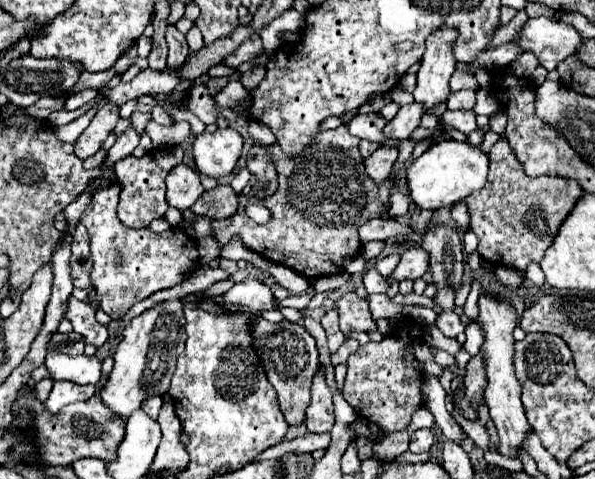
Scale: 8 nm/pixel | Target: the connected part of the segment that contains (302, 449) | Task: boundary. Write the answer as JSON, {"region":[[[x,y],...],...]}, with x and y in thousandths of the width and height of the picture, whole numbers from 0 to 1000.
{"region":[[[513,904],[509,912],[499,912],[499,916],[489,916],[489,921],[476,921],[462,933],[452,933],[445,946],[432,950],[432,958],[425,962],[462,962],[469,958],[472,950],[486,946],[486,942],[496,942],[496,946],[523,946],[523,942],[533,942],[533,937],[550,937],[553,933],[553,921],[556,921],[556,908],[553,904]]]}

